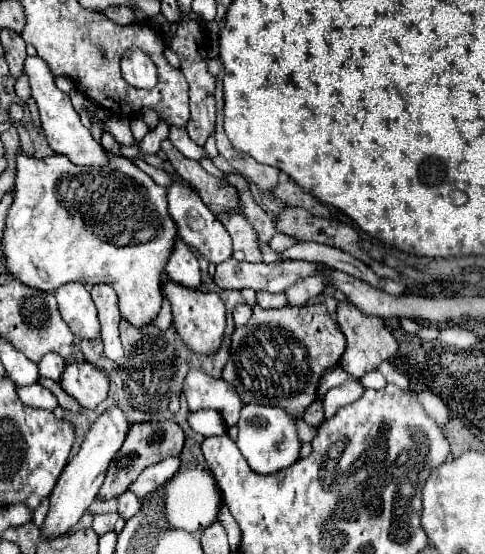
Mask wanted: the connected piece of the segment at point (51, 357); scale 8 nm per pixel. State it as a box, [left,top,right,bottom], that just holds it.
[38,353,66,381]

